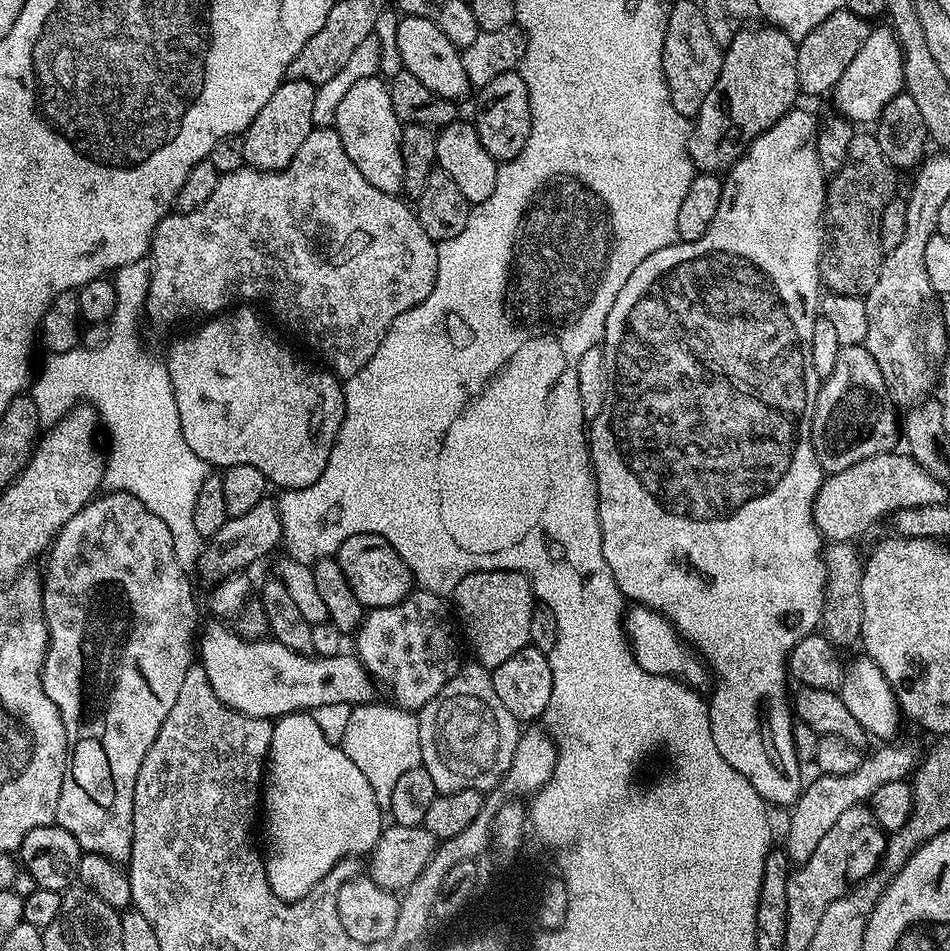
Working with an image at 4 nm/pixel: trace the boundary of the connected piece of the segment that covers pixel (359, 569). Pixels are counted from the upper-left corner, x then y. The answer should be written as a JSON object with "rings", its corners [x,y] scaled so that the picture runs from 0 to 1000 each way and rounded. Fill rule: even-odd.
{"rings":[[[373,562],[364,566],[364,570],[358,572],[352,588],[360,597],[360,604],[364,606],[373,629],[377,629],[384,640],[415,637],[436,621],[434,600],[427,595],[427,591],[423,591],[415,574],[411,574],[411,570],[406,570],[406,566],[398,562]]]}

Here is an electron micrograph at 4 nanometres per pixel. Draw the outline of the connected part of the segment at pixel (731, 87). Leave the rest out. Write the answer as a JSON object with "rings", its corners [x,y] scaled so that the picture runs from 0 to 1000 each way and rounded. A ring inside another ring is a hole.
{"rings":[[[796,27],[780,28],[775,39],[766,45],[766,49],[761,52],[762,64],[756,78],[756,86],[752,86],[752,95],[743,99],[739,116],[731,123],[724,161],[737,181],[758,183],[769,177],[806,136],[815,132],[815,128],[819,128],[834,117],[839,108],[838,101],[843,100],[840,86],[839,43],[833,42],[822,29],[792,28]]]}

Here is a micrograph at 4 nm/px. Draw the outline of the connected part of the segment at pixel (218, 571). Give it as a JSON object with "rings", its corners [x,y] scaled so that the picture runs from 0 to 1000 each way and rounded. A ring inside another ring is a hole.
{"rings":[[[278,525],[272,528],[259,540],[254,543],[241,543],[234,557],[225,562],[214,573],[209,585],[208,598],[222,612],[231,611],[235,607],[245,603],[256,603],[260,593],[265,593],[268,589],[274,589],[281,583],[285,576],[294,577],[297,569],[295,563],[297,555],[295,553],[295,542],[291,535],[289,529],[285,525]]]}

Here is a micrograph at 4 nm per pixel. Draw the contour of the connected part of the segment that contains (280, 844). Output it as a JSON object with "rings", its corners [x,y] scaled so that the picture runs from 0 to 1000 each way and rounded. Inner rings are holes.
{"rings":[[[306,749],[287,760],[280,811],[276,817],[276,866],[278,862],[278,879],[282,882],[282,896],[280,892],[277,902],[284,936],[294,946],[316,946],[352,915],[357,904],[391,897],[402,874],[400,858],[402,852],[385,814],[368,801],[358,782],[348,782],[340,775],[338,764],[327,751]]]}

